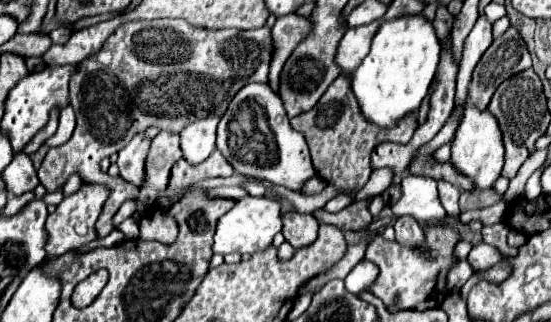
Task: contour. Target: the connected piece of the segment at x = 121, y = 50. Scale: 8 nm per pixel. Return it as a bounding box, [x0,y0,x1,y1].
[39,20,273,238]

